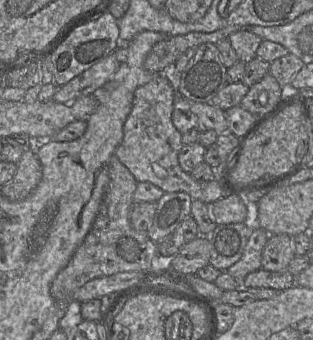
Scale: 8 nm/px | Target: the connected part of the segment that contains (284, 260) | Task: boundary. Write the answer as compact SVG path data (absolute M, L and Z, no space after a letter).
M288 234L269 235L262 253L261 266L272 272L286 271L295 256L293 236Z

